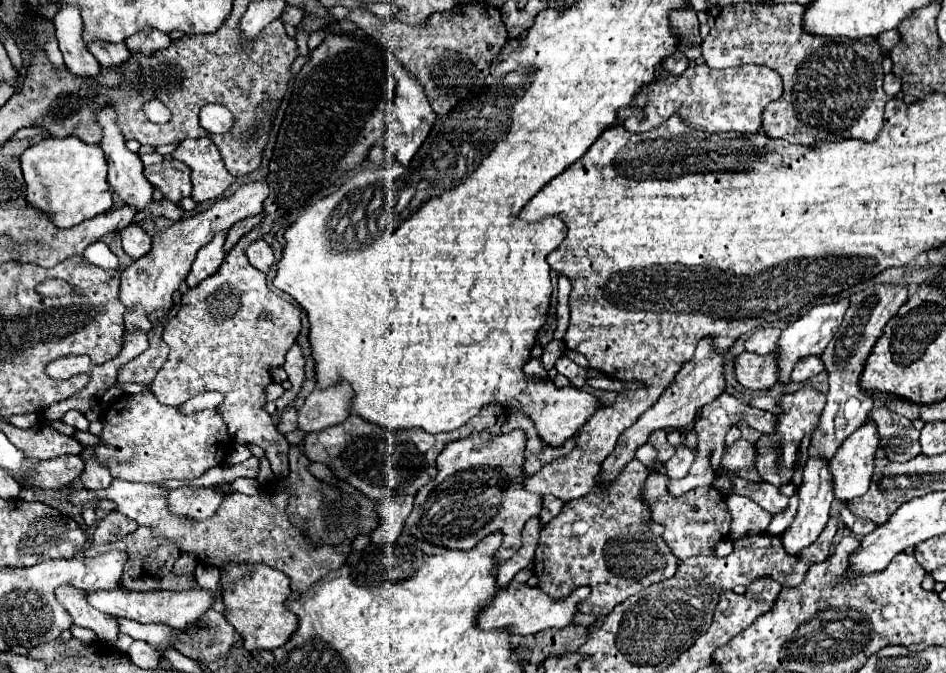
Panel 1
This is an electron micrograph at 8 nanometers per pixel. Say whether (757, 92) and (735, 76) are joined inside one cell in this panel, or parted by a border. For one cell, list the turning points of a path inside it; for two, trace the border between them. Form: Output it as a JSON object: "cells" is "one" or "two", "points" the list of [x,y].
{"cells":"one","points":[[745,86]]}

